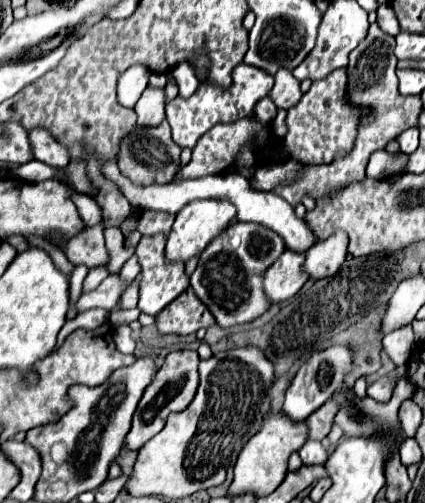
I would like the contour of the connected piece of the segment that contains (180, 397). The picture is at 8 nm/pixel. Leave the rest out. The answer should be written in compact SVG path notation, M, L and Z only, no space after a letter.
M192 349L172 351L172 353L166 355L164 365L158 369L152 385L148 385L148 389L144 391L144 395L140 399L140 405L134 413L132 429L126 437L126 447L128 449L140 449L150 437L154 437L164 427L168 413L182 411L190 405L190 401L196 395L196 387L198 387L198 363L200 363L200 357Z

